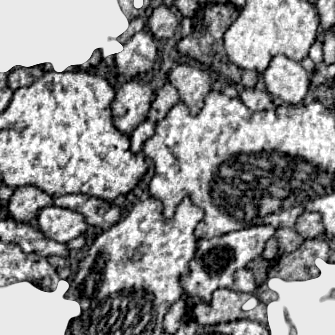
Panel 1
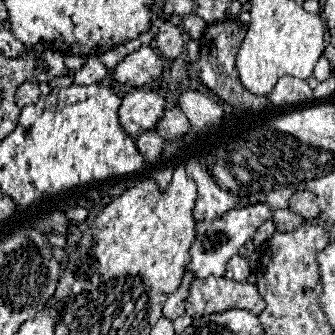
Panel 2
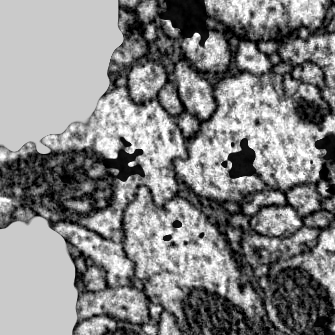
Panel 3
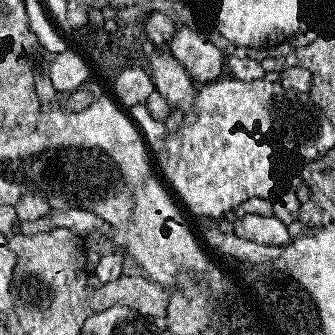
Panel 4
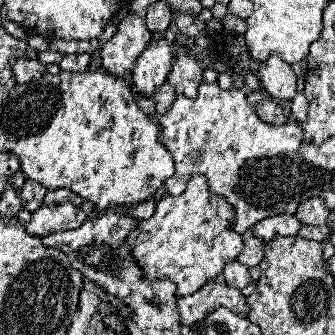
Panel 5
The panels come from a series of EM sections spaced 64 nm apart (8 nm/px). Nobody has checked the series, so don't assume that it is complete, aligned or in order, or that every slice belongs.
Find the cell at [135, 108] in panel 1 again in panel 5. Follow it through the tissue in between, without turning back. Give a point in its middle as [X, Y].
[155, 61]

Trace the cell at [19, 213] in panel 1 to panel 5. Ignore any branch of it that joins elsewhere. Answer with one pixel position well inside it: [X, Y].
[31, 195]

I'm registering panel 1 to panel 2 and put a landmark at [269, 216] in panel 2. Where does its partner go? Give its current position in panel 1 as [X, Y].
[276, 233]

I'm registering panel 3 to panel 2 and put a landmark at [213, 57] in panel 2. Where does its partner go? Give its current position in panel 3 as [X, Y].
[130, 35]

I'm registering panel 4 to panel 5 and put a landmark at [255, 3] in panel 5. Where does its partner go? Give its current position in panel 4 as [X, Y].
[63, 13]

